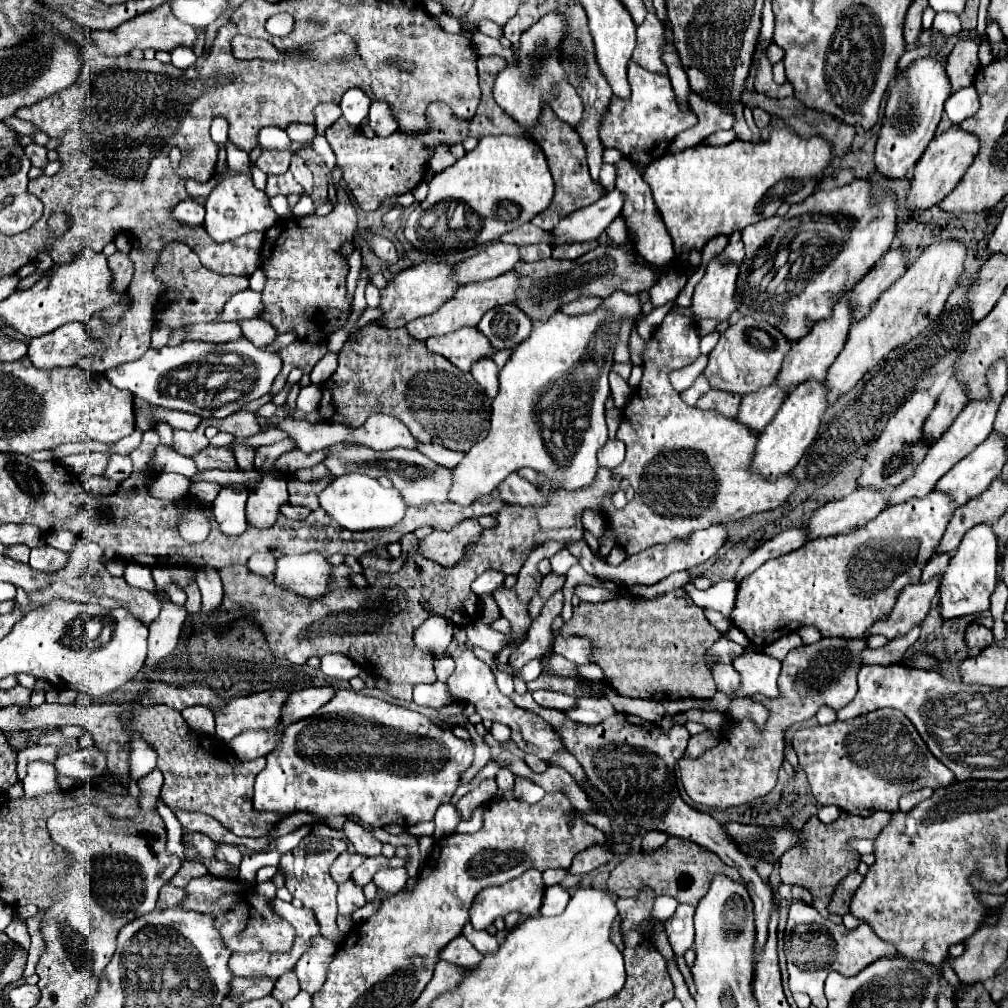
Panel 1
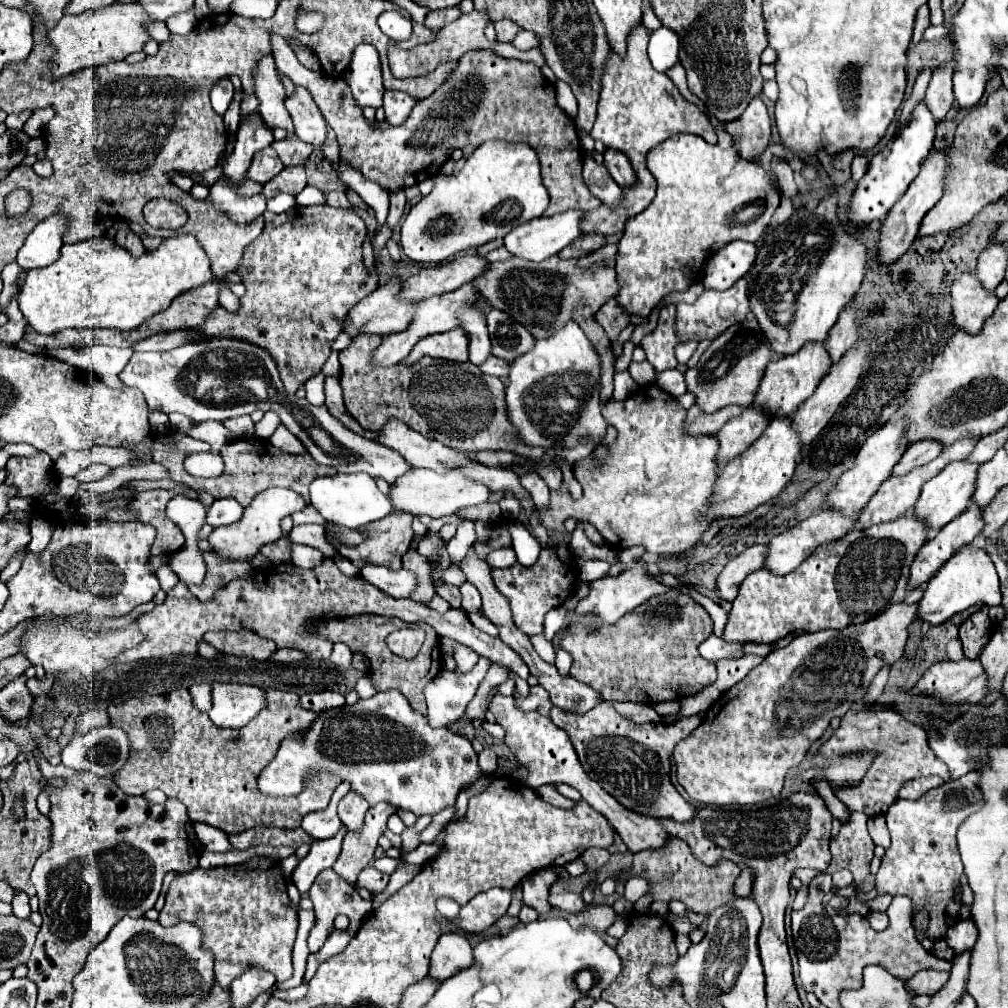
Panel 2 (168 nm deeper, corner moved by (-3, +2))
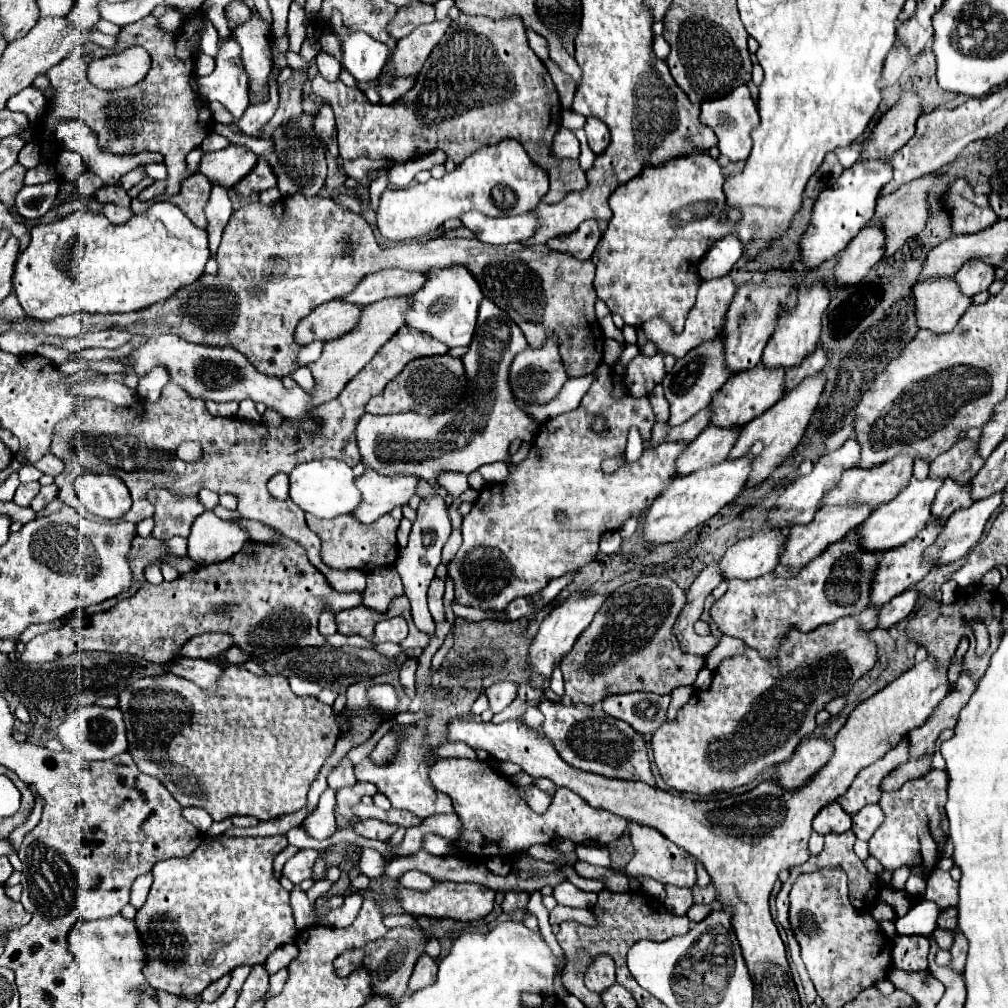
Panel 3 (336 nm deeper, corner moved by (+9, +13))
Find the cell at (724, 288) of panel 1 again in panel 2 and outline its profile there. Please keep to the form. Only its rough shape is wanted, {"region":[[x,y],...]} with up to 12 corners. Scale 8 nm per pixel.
{"region":[[746,280],[676,306],[682,340],[716,338],[748,316]]}

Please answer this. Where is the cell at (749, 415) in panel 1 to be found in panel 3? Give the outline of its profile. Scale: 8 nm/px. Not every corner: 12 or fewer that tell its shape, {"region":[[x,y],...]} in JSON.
{"region":[[708,425],[676,461],[678,477],[724,461],[738,429]]}

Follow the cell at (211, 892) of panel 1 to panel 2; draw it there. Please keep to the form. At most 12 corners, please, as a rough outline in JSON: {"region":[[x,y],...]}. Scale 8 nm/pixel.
{"region":[[278,862],[194,868],[158,922],[188,920],[216,982],[294,974],[298,904]]}

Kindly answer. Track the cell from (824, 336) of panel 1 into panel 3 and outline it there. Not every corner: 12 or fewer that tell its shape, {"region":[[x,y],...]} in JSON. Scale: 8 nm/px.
{"region":[[784,371],[732,375],[710,401],[712,425],[742,427],[784,395]]}

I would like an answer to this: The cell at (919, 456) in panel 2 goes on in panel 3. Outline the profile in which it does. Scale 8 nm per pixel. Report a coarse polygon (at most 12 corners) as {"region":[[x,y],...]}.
{"region":[[912,457],[848,469],[826,505],[892,501],[910,481]]}

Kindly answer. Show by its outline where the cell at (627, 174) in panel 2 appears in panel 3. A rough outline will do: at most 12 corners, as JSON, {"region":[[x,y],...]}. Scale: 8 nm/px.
{"region":[[588,117],[584,131],[596,155],[608,147],[606,123]]}

